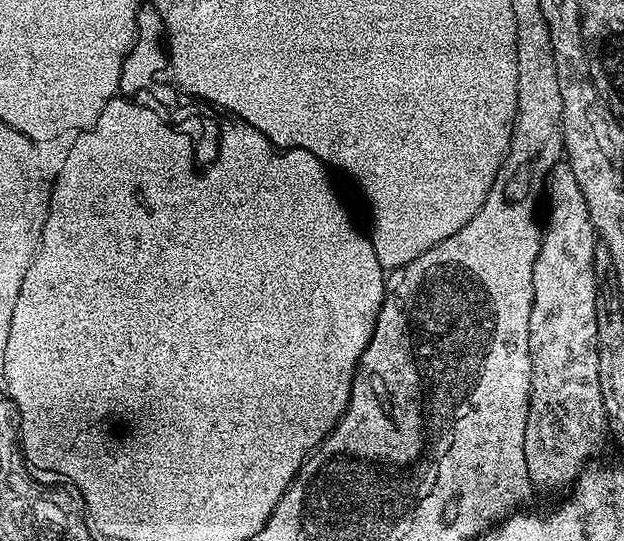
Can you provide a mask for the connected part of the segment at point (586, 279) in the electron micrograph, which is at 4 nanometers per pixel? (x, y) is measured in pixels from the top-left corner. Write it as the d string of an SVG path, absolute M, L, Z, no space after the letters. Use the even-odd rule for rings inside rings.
M558 161L548 171L546 180L546 207L548 203L548 223L543 224L540 252L534 261L534 301L530 309L530 397L528 398L528 424L526 425L526 469L528 480L533 488L541 487L544 491L556 491L559 487L571 488L576 478L583 473L586 465L593 462L592 454L606 443L608 422L606 409L602 405L602 389L598 389L598 321L596 320L596 267L594 253L598 246L598 236L590 221L590 209L586 209L586 197L582 197L582 189L578 189L578 181L574 178L574 169L570 169L567 161Z

